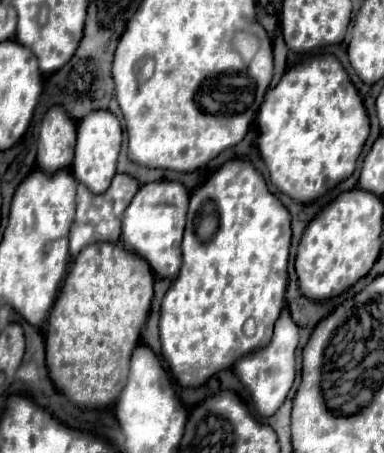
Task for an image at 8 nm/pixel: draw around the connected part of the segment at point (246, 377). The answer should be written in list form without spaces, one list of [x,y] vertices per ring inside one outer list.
[[[285,309],[279,321],[275,323],[275,333],[273,333],[271,343],[265,349],[255,351],[235,363],[233,373],[239,377],[239,381],[249,391],[259,415],[271,417],[283,405],[289,389],[293,387],[293,381],[297,375],[297,361],[295,361],[297,345],[299,345],[299,327],[293,323],[289,311]]]

